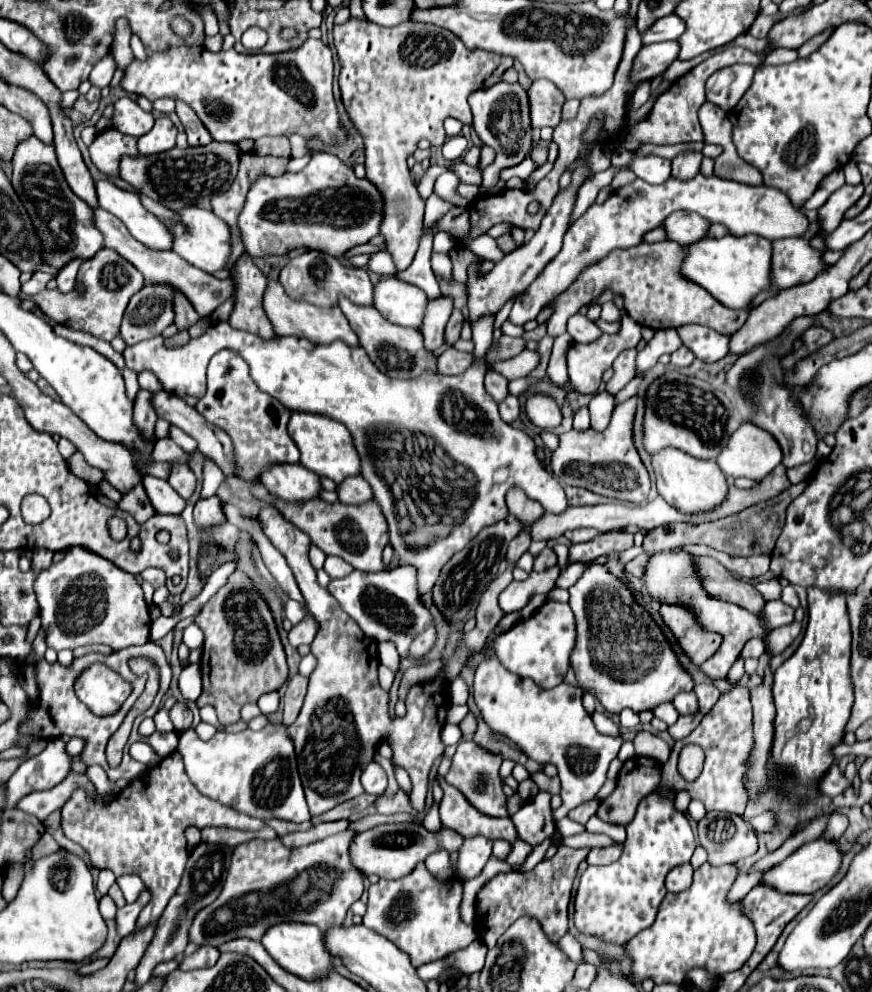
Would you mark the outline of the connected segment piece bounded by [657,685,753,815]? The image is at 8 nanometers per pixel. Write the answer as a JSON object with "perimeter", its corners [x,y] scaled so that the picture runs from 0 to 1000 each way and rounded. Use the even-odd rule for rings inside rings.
{"perimeter":[[[845,691],[827,699],[818,715],[786,745],[774,747],[767,767],[760,769],[758,773],[758,789],[753,793],[763,795],[763,787],[767,787],[767,791],[772,791],[772,799],[788,797],[792,805],[802,805],[811,818],[831,818],[831,820],[852,822],[857,811],[857,793],[859,793],[857,779],[859,779],[861,757],[864,757],[864,715],[859,707],[859,695]],[[790,749],[797,749],[808,757],[806,777],[795,789],[783,787],[781,781],[776,779],[779,757]]]}

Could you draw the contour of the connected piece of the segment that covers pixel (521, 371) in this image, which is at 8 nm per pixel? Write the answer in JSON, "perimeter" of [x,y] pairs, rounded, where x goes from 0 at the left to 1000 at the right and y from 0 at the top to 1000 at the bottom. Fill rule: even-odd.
{"perimeter":[[[601,352],[595,358],[581,364],[563,366],[561,370],[570,376],[575,376],[579,382],[595,382],[604,380],[614,370],[618,368],[618,358],[614,354]]]}

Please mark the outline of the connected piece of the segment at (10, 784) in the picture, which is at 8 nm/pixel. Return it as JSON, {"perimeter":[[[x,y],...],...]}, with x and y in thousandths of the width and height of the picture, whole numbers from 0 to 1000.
{"perimeter":[[[70,745],[56,747],[54,755],[33,763],[6,790],[6,817],[15,816],[24,804],[38,797],[52,797],[70,789],[79,779],[81,763],[75,759]]]}

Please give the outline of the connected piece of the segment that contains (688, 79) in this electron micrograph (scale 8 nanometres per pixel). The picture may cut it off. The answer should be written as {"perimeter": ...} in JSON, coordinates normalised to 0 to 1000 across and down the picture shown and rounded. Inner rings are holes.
{"perimeter":[[[831,47],[827,53],[815,55],[808,64],[802,64],[797,70],[792,70],[788,76],[783,76],[781,80],[776,80],[767,92],[763,92],[749,106],[747,114],[742,116],[742,120],[733,122],[731,126],[719,128],[717,138],[712,142],[712,146],[721,152],[731,152],[733,148],[747,144],[747,146],[774,146],[774,144],[792,144],[792,142],[806,142],[806,132],[799,120],[802,108],[811,102],[808,100],[808,82],[825,70],[843,66],[843,64],[859,64],[864,68],[870,68],[875,64],[875,59],[880,57],[880,53],[861,53],[852,47]]]}

